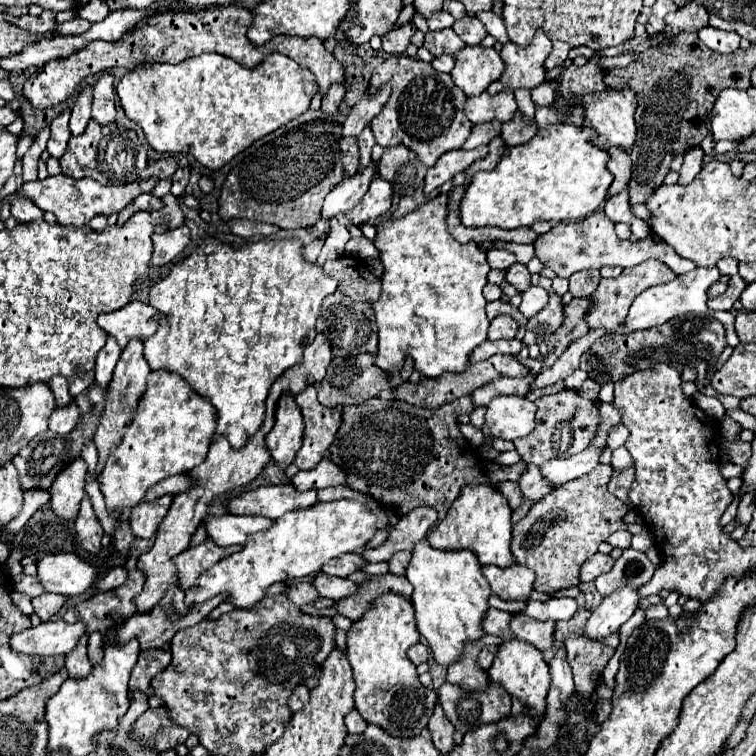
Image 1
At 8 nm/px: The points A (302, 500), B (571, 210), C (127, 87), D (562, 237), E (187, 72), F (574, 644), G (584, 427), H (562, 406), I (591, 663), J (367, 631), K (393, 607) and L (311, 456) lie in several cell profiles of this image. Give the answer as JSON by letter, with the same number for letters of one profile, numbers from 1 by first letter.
{"A":1,"B":2,"C":3,"D":4,"E":3,"F":5,"G":6,"H":6,"I":5,"J":7,"K":7,"L":8}

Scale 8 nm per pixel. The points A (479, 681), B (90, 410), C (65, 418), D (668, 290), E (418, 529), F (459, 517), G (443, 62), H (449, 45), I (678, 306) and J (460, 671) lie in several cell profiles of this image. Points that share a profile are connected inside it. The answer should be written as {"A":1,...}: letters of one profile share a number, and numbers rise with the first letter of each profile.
{"A":1,"B":2,"C":3,"D":4,"E":5,"F":6,"G":7,"H":8,"I":4,"J":1}

